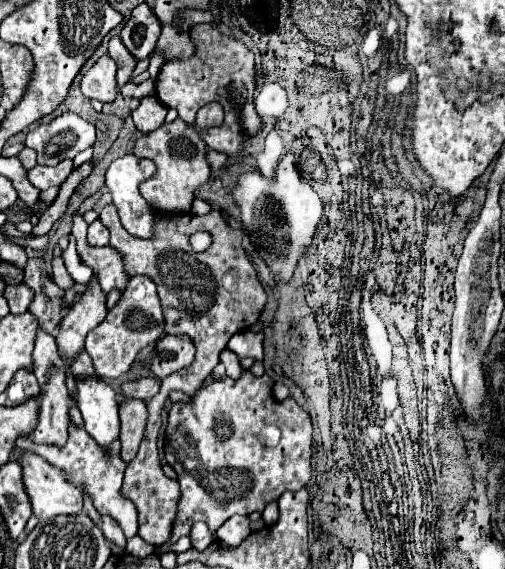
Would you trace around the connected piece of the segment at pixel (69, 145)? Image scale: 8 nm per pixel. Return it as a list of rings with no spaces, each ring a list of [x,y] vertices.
[[[66,111],[50,123],[42,123],[30,131],[26,137],[26,147],[32,147],[38,153],[40,165],[56,165],[92,147],[94,141],[96,127],[78,113]]]

